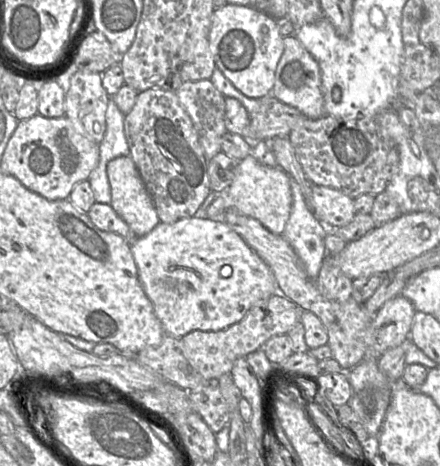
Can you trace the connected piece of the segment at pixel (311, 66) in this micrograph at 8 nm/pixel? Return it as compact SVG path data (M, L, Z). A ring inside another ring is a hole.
M295 35L284 37L283 43L284 51L275 71L271 94L280 102L298 109L306 118L319 119L325 114L319 65Z

